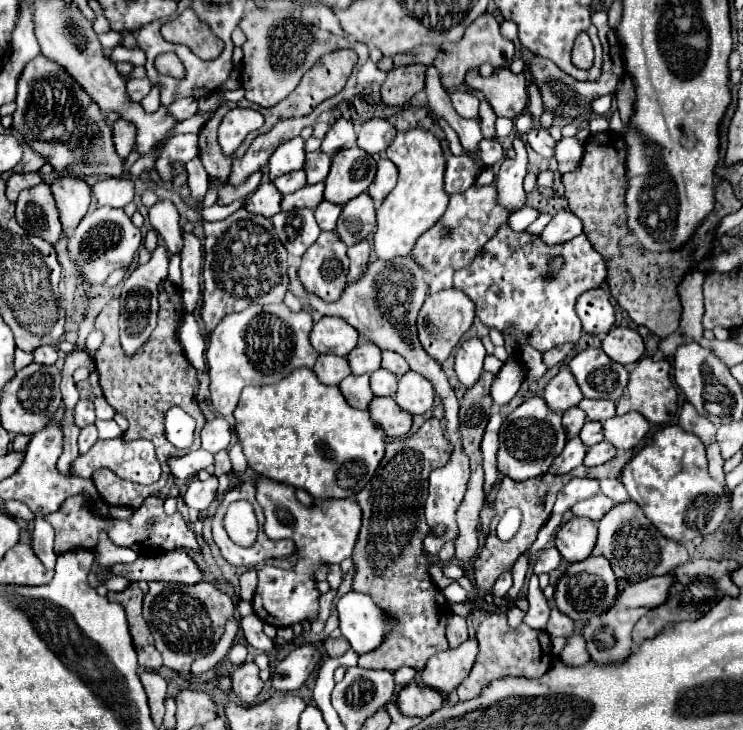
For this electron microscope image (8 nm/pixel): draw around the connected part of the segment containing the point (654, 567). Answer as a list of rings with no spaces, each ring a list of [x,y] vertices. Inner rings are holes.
[[[634,501],[614,505],[612,511],[608,511],[608,515],[604,515],[604,519],[598,521],[598,541],[592,555],[606,557],[612,563],[614,575],[626,583],[638,583],[648,577],[666,575],[688,559],[686,549],[680,543],[666,539],[646,519],[642,509]]]

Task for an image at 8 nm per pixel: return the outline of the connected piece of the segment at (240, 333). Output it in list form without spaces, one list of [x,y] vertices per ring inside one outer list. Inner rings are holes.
[[[284,303],[262,307],[260,311],[230,313],[212,331],[210,345],[206,349],[210,369],[210,399],[216,413],[230,417],[238,405],[240,391],[246,385],[268,385],[286,377],[298,367],[314,367],[316,351],[310,345],[308,333],[312,329],[312,317],[306,311],[292,313]]]

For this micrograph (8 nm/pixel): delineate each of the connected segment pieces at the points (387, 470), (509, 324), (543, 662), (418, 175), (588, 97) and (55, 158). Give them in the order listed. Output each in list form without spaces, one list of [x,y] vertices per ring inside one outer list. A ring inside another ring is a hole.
[[[432,417],[410,437],[386,443],[386,455],[382,457],[376,475],[360,493],[356,493],[364,515],[352,555],[356,563],[352,587],[368,593],[394,621],[394,633],[390,633],[378,649],[362,655],[358,659],[358,667],[388,669],[394,673],[408,665],[422,671],[432,655],[448,649],[444,635],[448,613],[444,605],[438,609],[438,587],[430,579],[428,557],[422,555],[422,541],[430,533],[430,525],[426,523],[422,509],[428,493],[428,475],[436,467],[446,465],[448,459],[450,443],[444,437],[440,421]]]
[[[504,223],[504,227],[500,227],[500,231],[496,231],[496,235],[484,245],[484,251],[480,251],[480,255],[468,267],[464,267],[464,271],[454,273],[454,287],[466,293],[476,303],[476,315],[488,329],[496,329],[500,333],[508,331],[510,335],[514,335],[518,345],[532,345],[544,353],[562,343],[576,343],[580,339],[582,325],[574,311],[574,303],[588,289],[600,287],[604,279],[604,259],[594,251],[586,235],[578,235],[560,245],[548,245],[538,235],[532,235],[528,231],[518,233],[508,223]],[[550,255],[562,255],[568,263],[560,269],[560,273],[554,279],[546,281],[542,273],[546,271],[546,261]]]
[[[506,613],[488,615],[476,631],[476,639],[478,639],[476,663],[474,663],[470,675],[456,689],[460,701],[476,697],[480,693],[480,689],[492,679],[498,679],[498,677],[504,677],[504,675],[540,677],[550,669],[550,651],[548,651],[550,639],[548,639],[548,635],[544,631],[536,631],[536,629],[524,625],[524,623],[520,627],[512,629],[506,623]]]
[[[410,129],[398,133],[392,145],[386,149],[388,159],[398,167],[398,183],[394,191],[382,201],[378,209],[378,229],[374,235],[374,251],[380,259],[392,259],[398,255],[409,255],[416,239],[436,225],[448,205],[448,193],[444,193],[444,167],[440,141],[432,131]]]
[[[596,11],[592,13],[592,23],[598,27],[598,37],[604,45],[604,63],[602,63],[602,75],[596,81],[578,81],[572,79],[570,75],[566,75],[564,71],[560,71],[552,61],[548,59],[540,59],[540,57],[532,57],[528,61],[528,69],[530,69],[530,77],[532,83],[538,87],[540,95],[542,95],[542,103],[544,103],[544,111],[550,111],[554,115],[564,115],[564,117],[582,117],[582,119],[590,119],[592,115],[592,101],[614,93],[616,83],[620,81],[622,73],[624,73],[624,61],[622,61],[622,49],[620,49],[620,41],[616,37],[616,31],[608,27],[608,15],[604,11]]]
[[[38,55],[30,61],[18,81],[16,113],[12,127],[20,131],[24,141],[58,171],[82,171],[86,175],[120,177],[124,161],[112,145],[112,127],[104,123],[96,103],[80,89],[80,85],[54,61]]]

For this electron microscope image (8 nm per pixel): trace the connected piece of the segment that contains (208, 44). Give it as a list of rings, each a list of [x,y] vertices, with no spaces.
[[[186,9],[176,21],[170,21],[170,31],[178,33],[178,43],[186,45],[200,59],[216,59],[222,53],[224,43],[212,35],[192,9]]]

